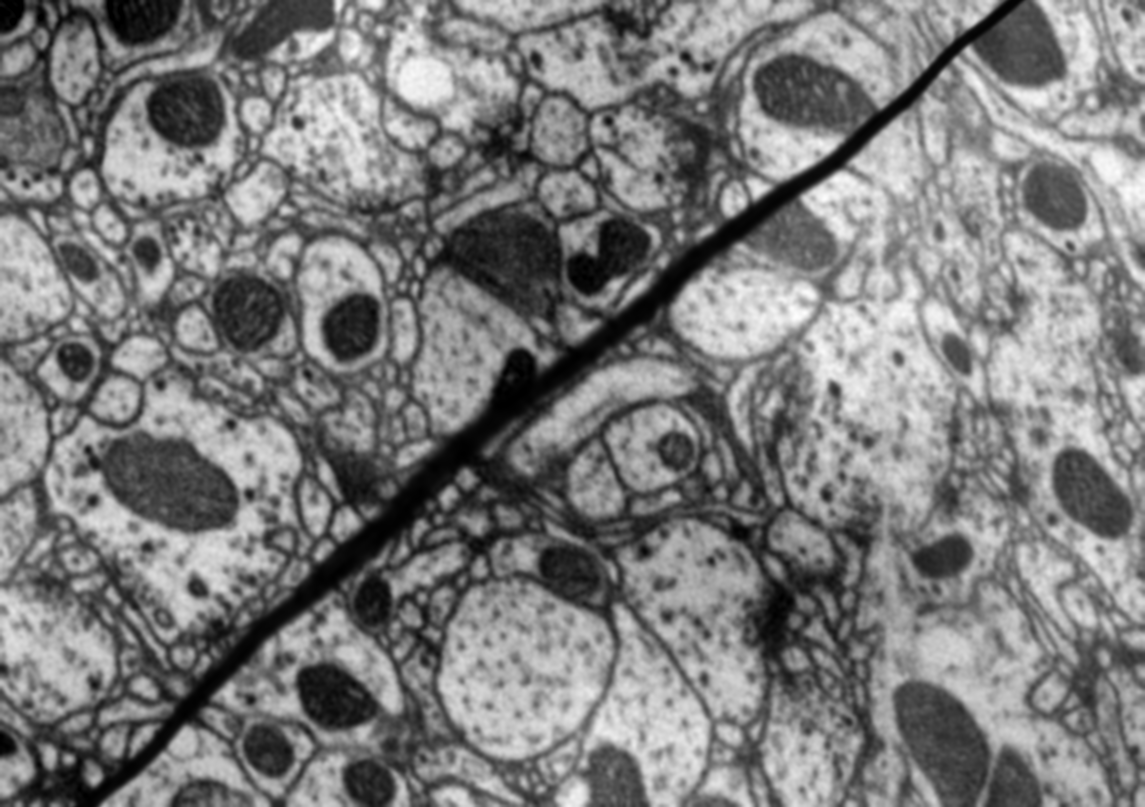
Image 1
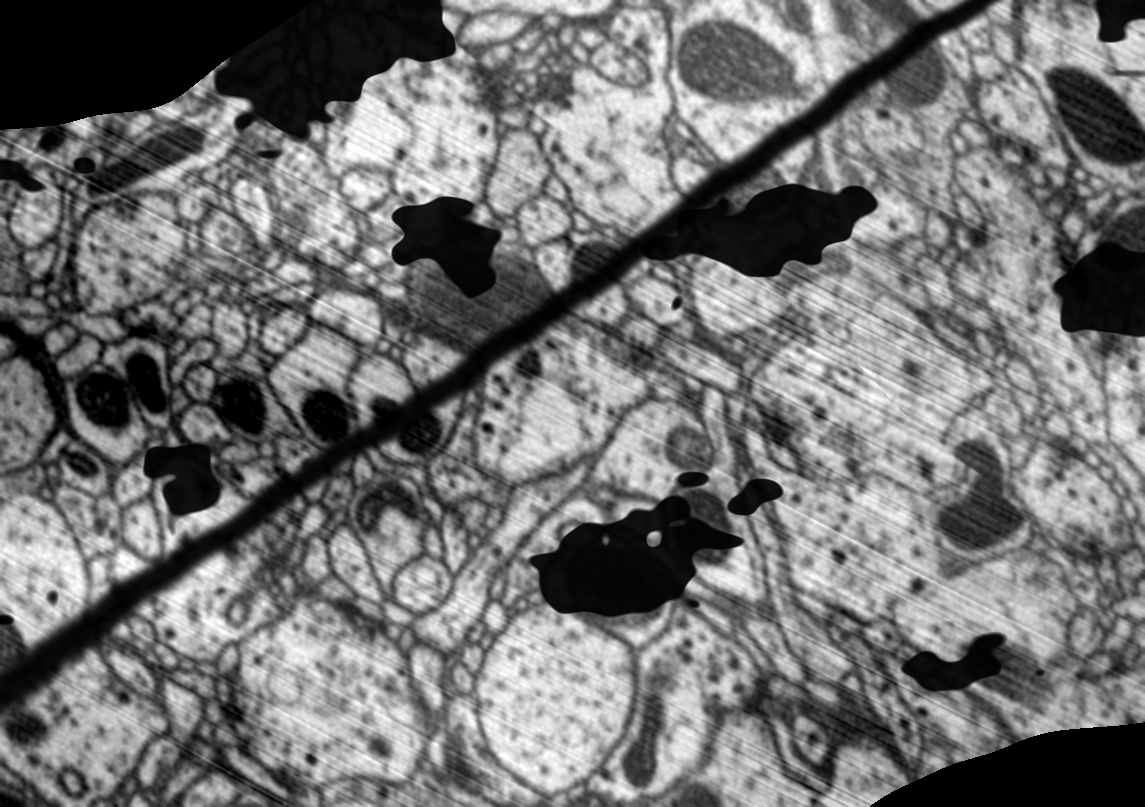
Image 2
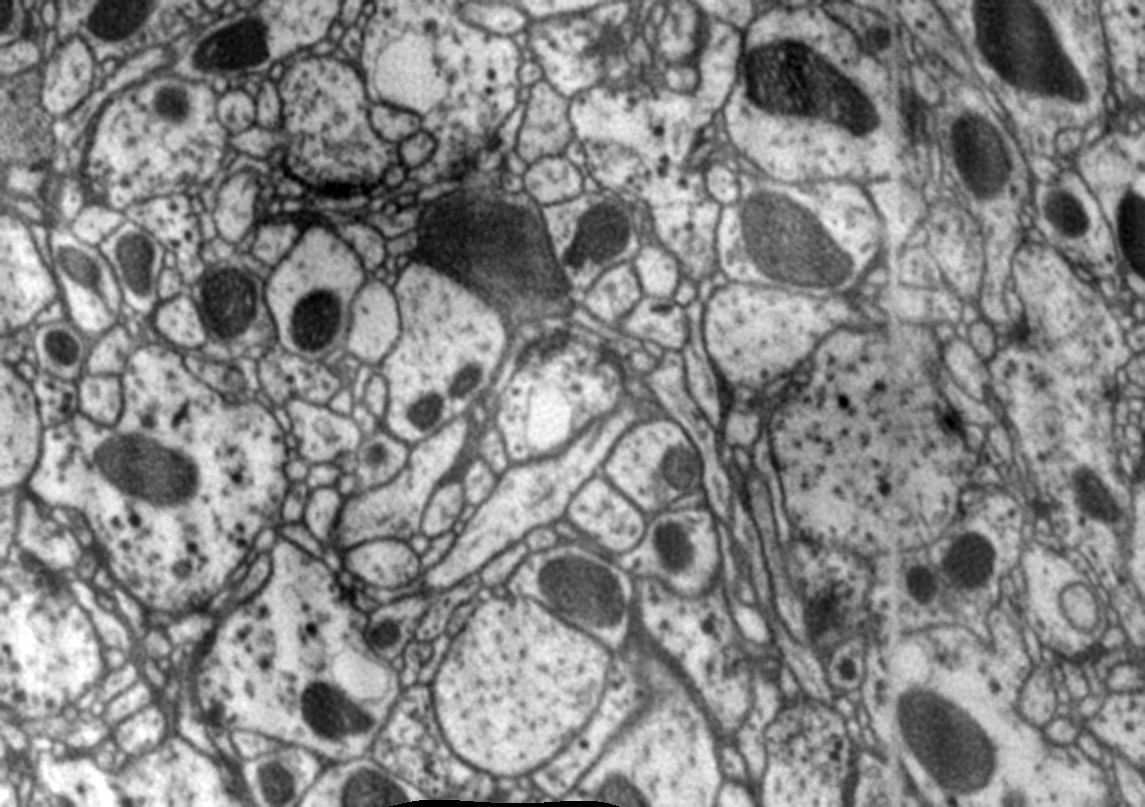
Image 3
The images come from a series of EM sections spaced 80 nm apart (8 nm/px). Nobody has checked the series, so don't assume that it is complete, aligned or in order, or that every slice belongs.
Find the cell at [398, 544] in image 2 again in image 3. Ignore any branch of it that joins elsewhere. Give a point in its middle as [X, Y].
[378, 459]

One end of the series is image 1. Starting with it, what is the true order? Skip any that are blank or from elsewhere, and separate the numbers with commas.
1, 3, 2

